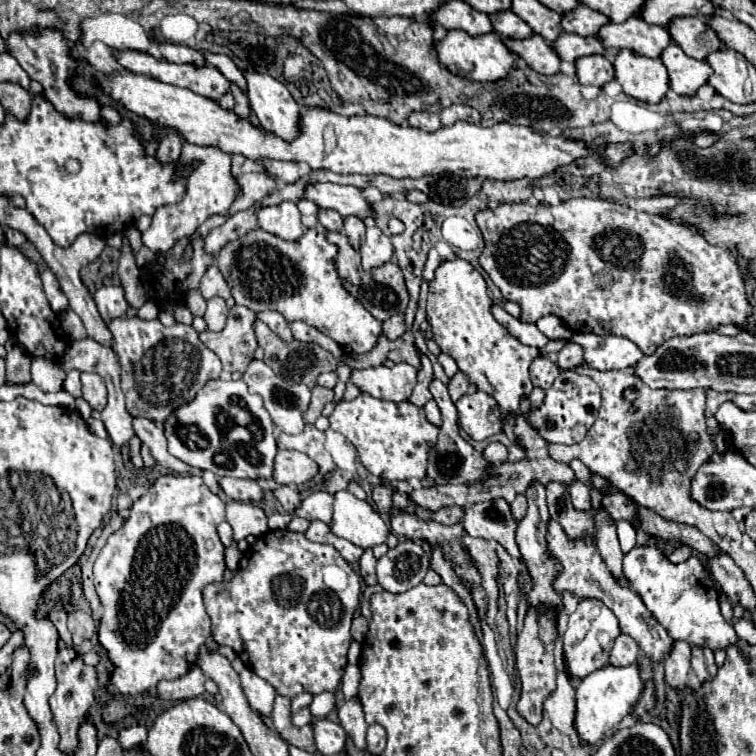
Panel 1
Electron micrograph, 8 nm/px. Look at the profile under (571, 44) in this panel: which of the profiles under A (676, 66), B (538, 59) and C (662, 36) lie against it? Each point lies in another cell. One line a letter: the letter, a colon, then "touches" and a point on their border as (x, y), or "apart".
A: apart
B: touches (556, 51)
C: touches (601, 42)

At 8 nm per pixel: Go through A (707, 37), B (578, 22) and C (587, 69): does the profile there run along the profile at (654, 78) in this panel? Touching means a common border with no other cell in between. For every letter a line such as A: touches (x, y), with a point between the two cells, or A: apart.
A: apart
B: apart
C: touches (614, 70)

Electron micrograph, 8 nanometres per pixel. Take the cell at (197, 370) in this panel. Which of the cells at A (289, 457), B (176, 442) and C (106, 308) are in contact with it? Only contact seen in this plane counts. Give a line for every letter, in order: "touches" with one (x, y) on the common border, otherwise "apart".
A: apart
B: touches (193, 399)
C: touches (116, 318)

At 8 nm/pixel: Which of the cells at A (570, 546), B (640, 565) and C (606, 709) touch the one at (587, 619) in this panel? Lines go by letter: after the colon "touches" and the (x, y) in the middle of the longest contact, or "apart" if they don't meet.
A: touches (606, 607)
B: apart
C: touches (592, 671)

